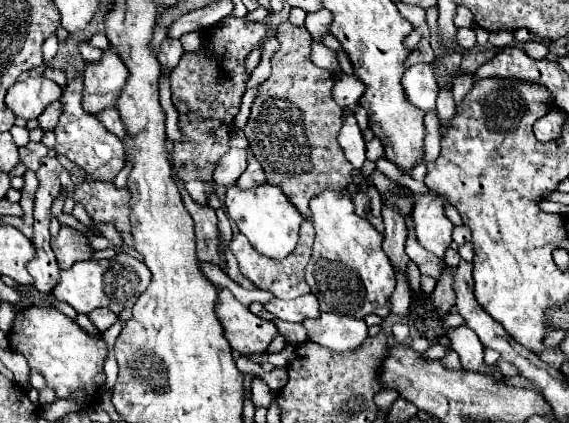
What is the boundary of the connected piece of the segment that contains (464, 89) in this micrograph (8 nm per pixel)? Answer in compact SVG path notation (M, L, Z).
M463 76L461 80L457 80L457 82L453 84L453 100L455 100L455 104L457 104L457 106L461 106L461 104L463 104L463 98L469 94L471 86L473 86L471 76Z

